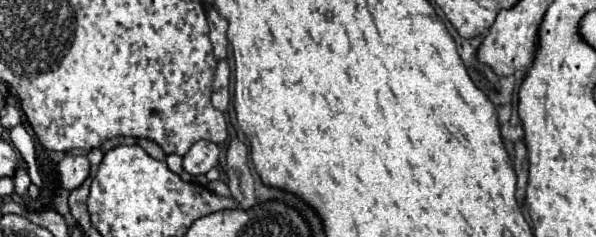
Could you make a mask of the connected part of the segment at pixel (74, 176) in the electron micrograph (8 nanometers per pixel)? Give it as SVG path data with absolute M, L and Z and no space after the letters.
M66 154L60 162L58 162L58 176L60 176L60 184L64 190L74 190L78 188L90 170L90 162L86 156L70 156Z

